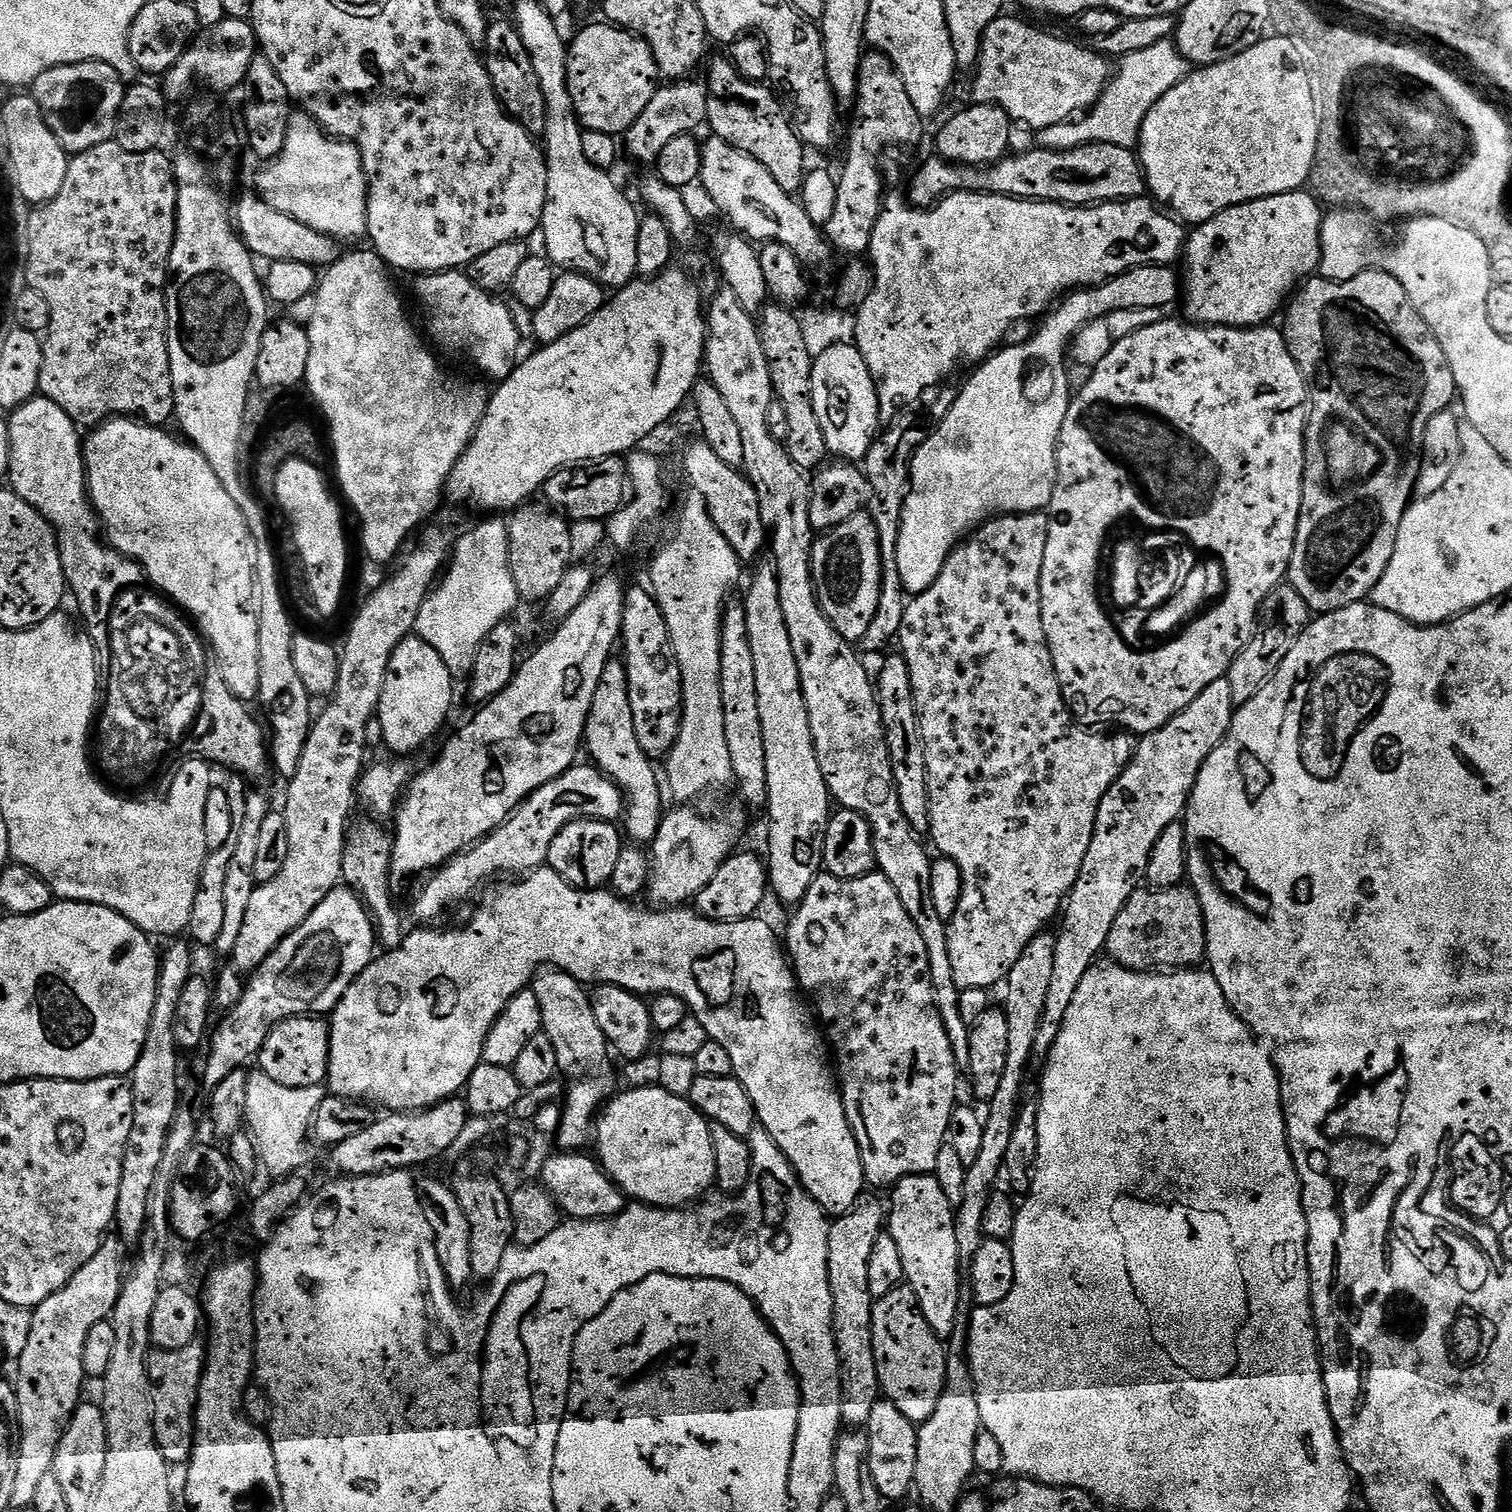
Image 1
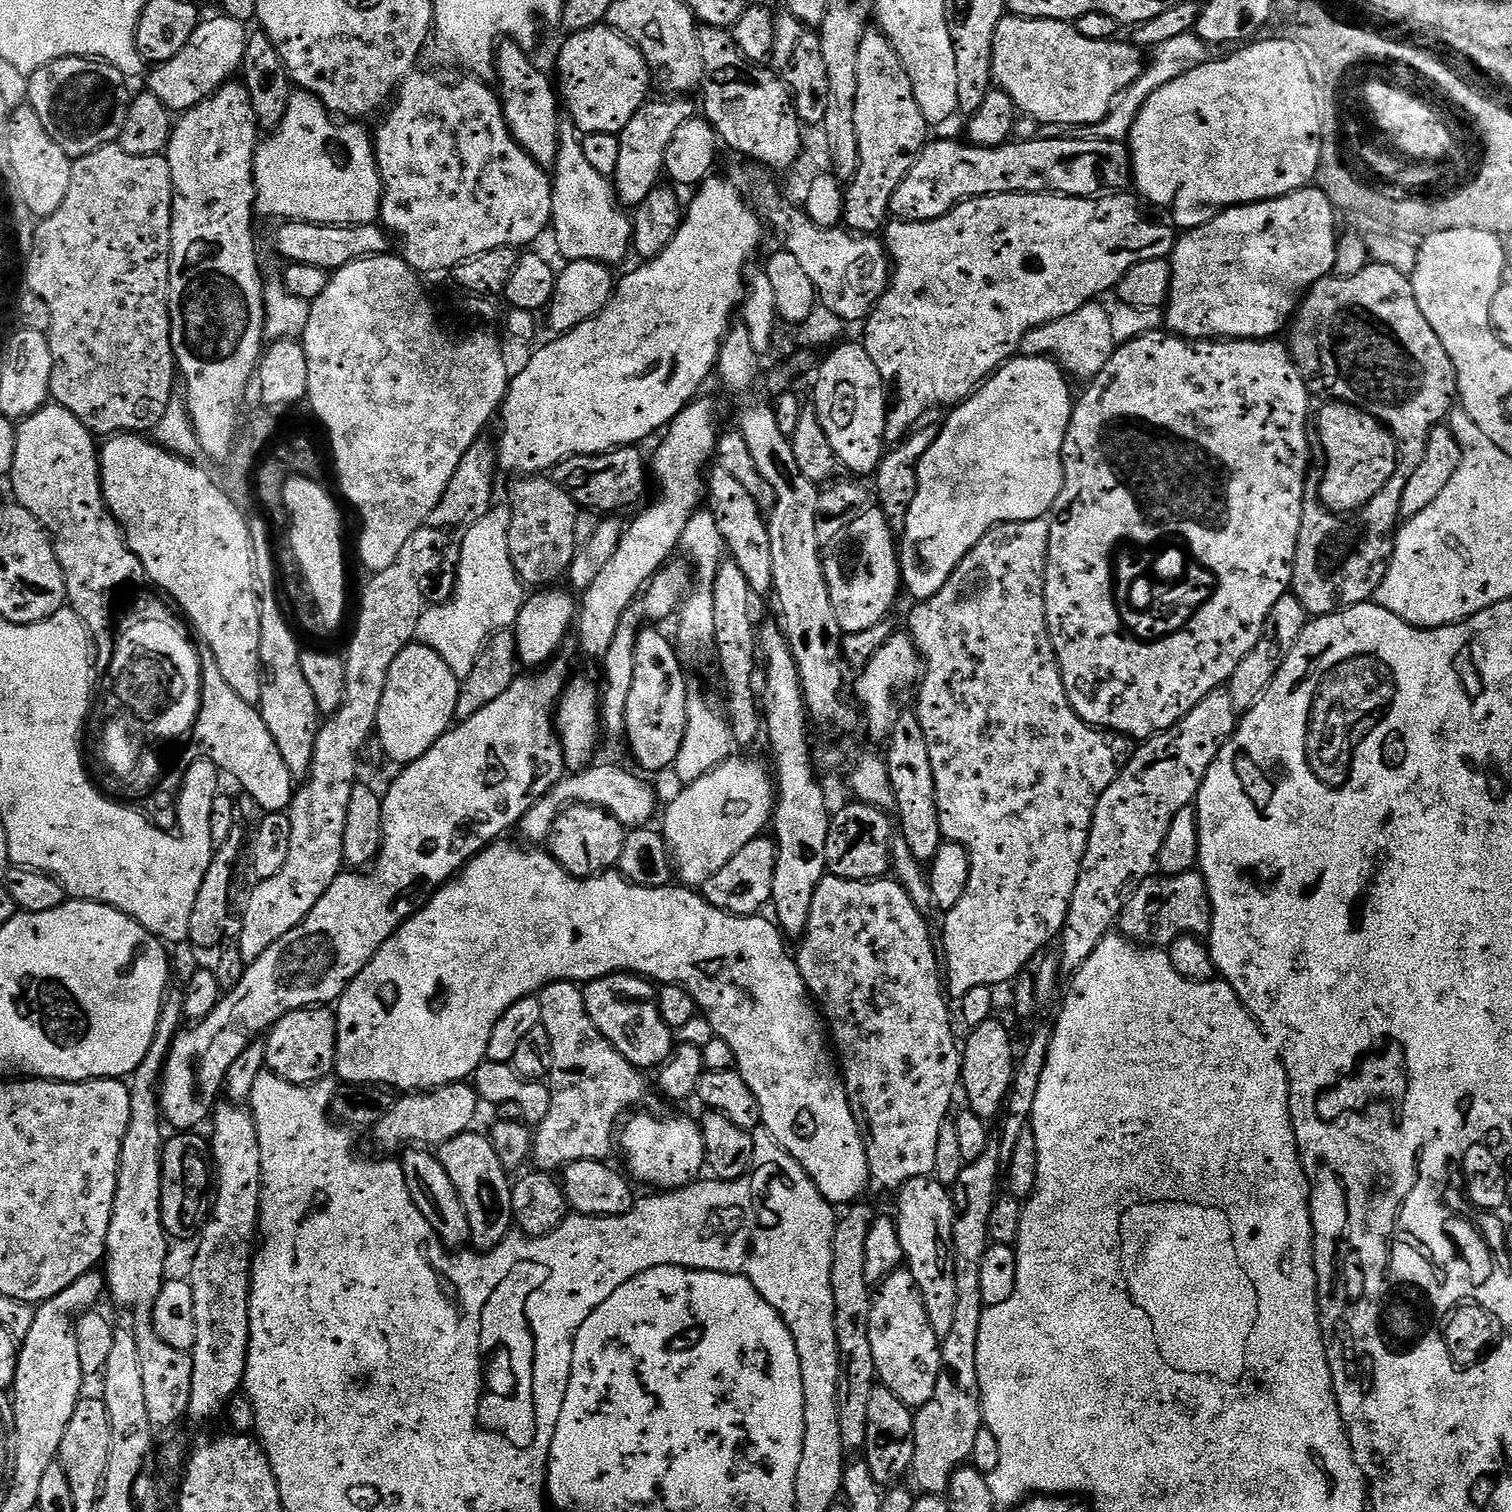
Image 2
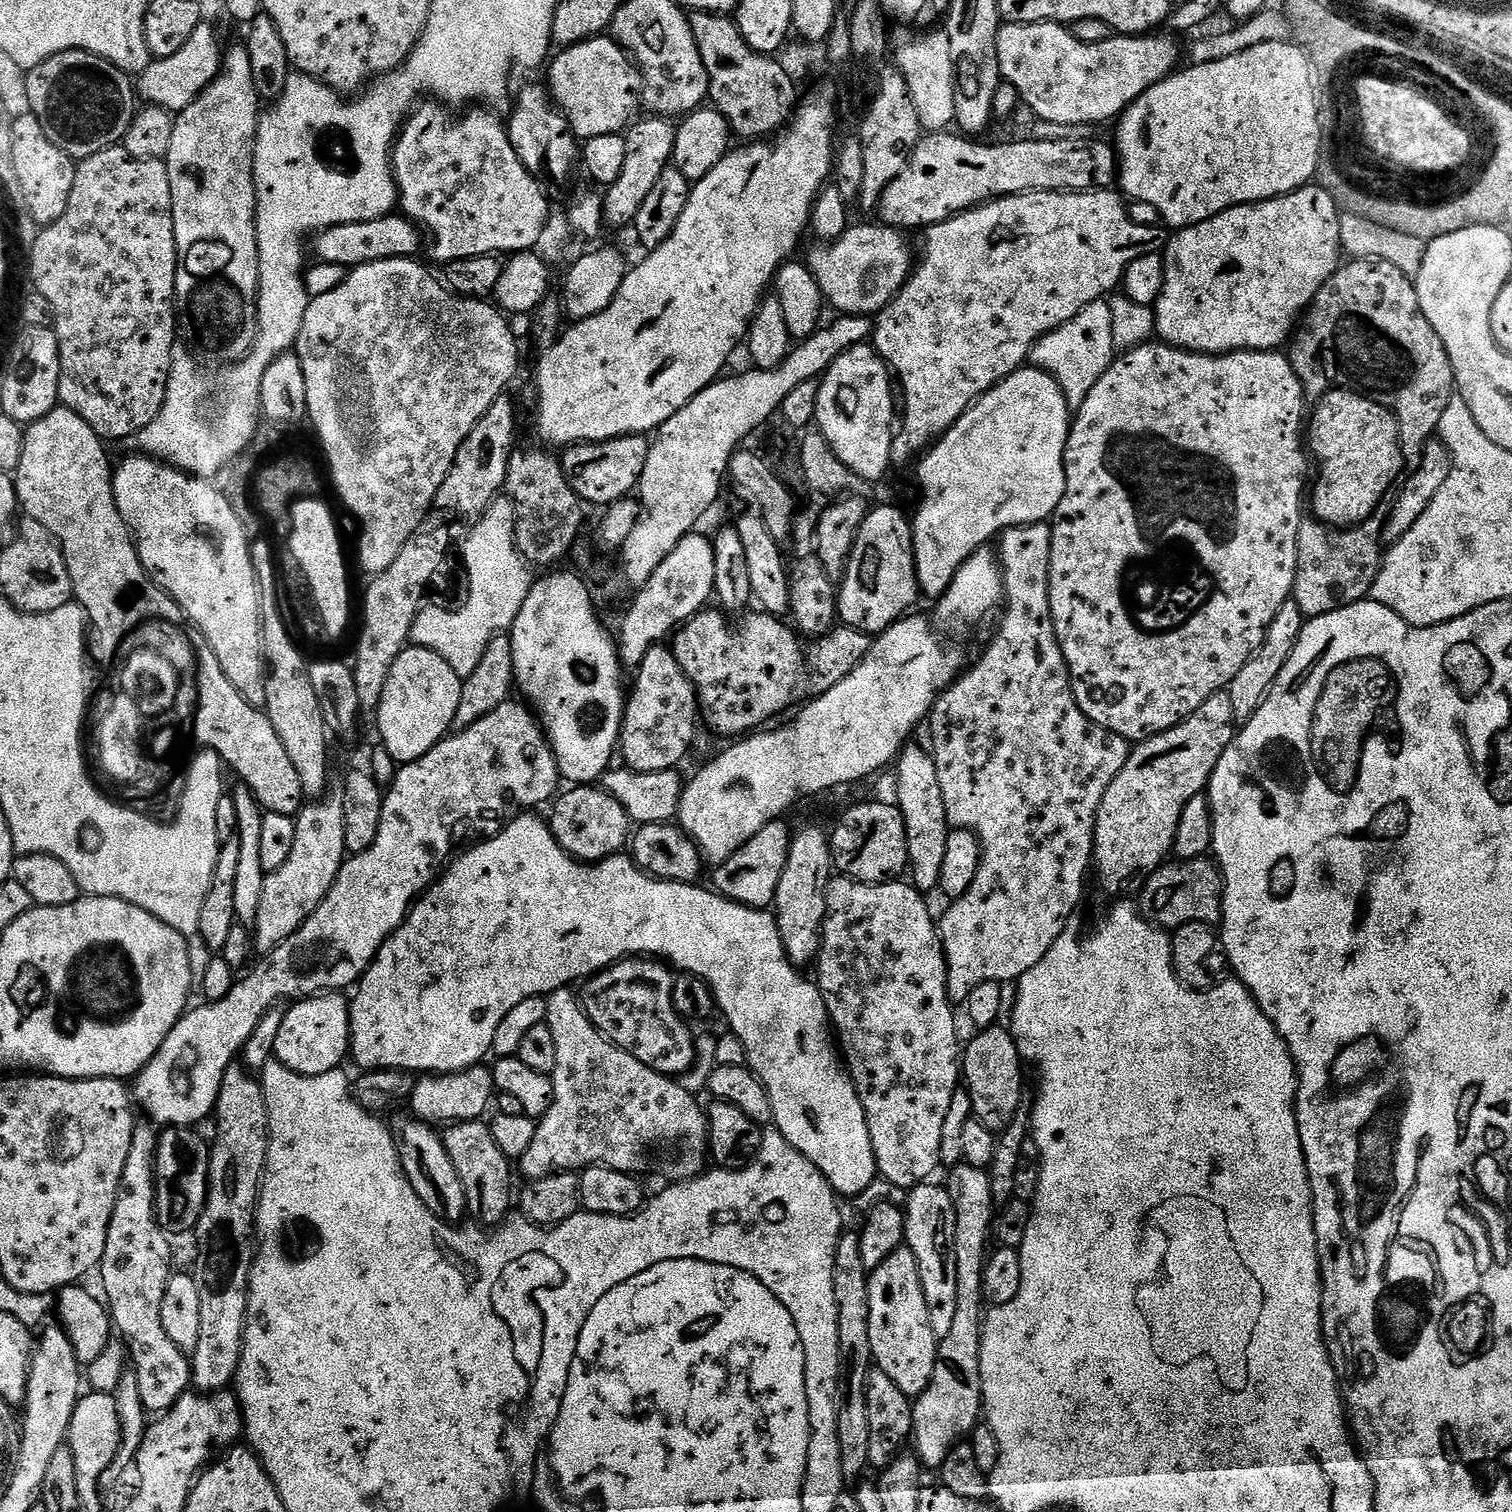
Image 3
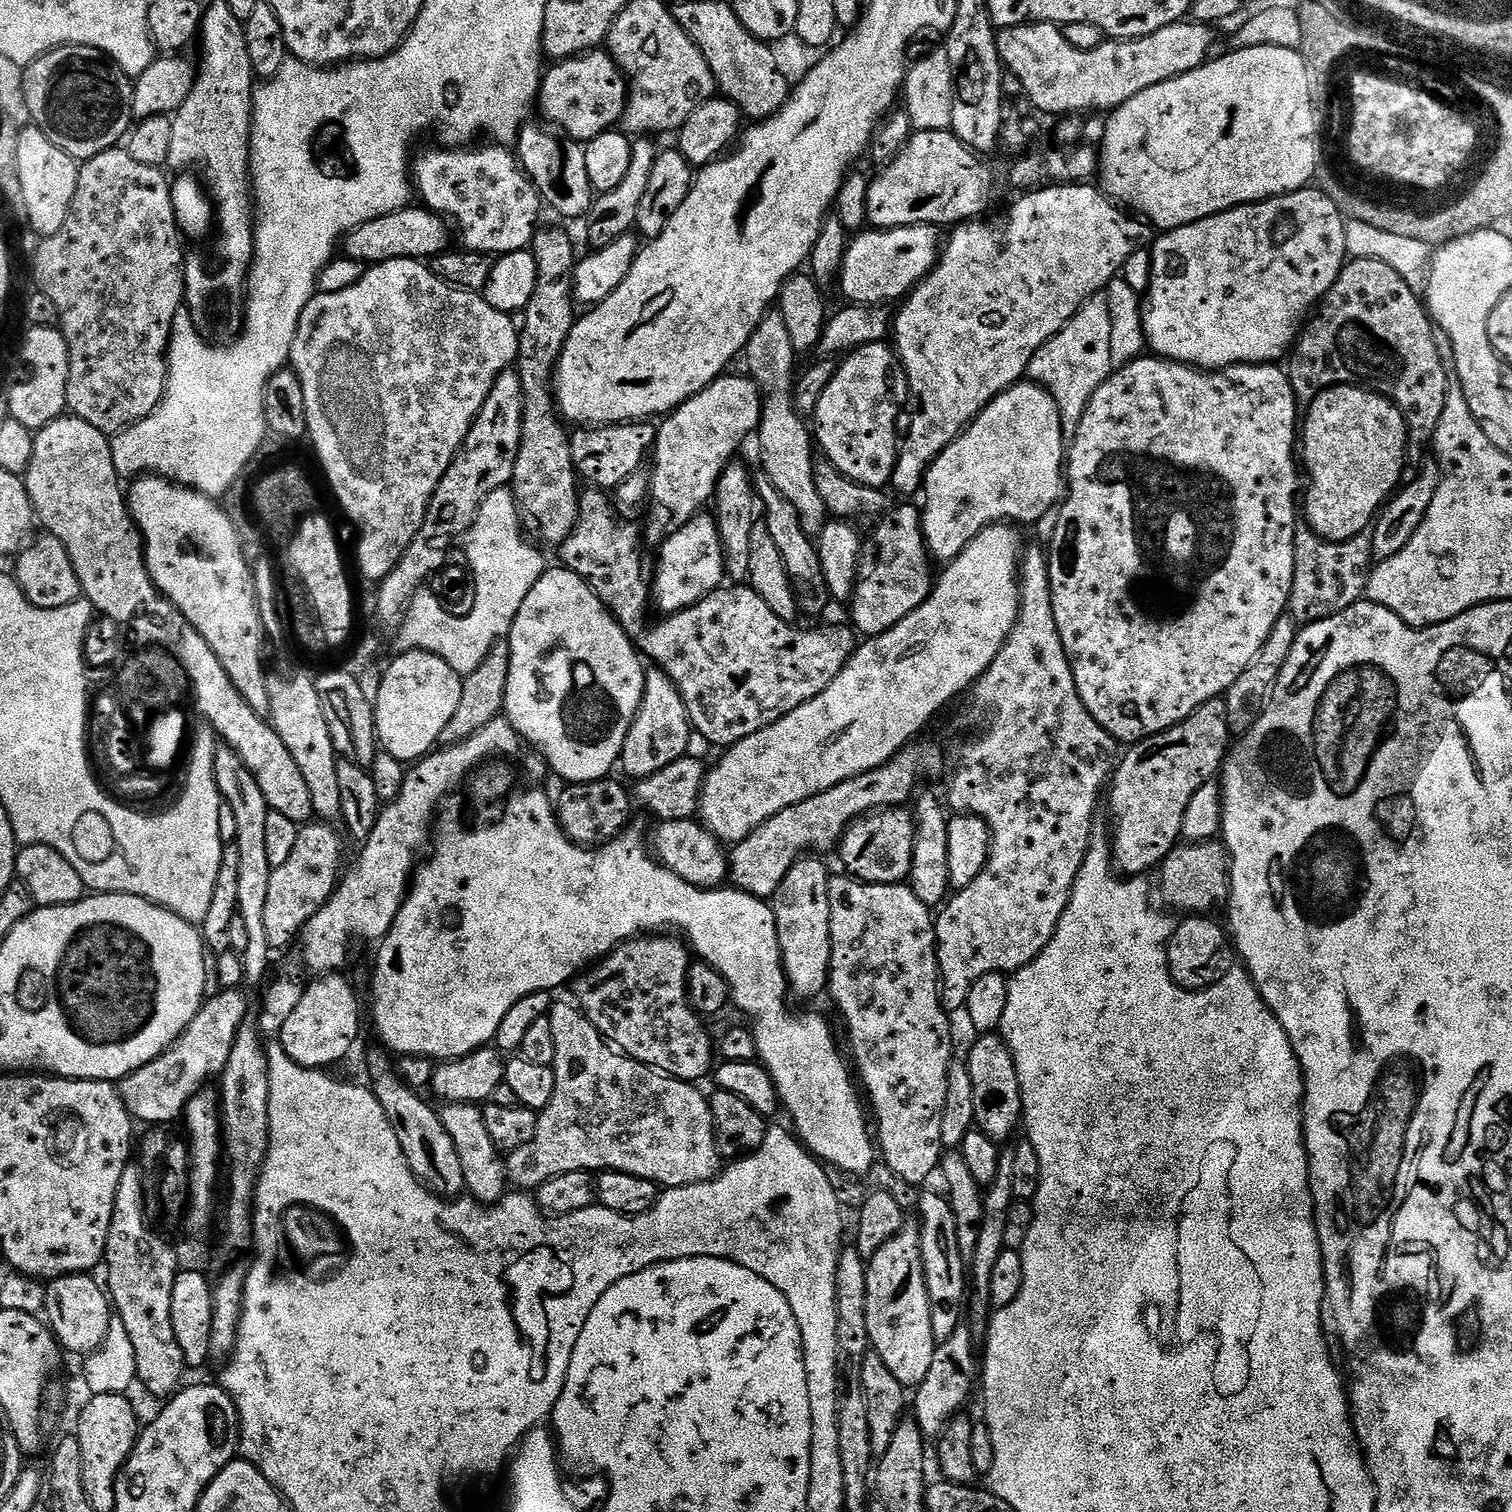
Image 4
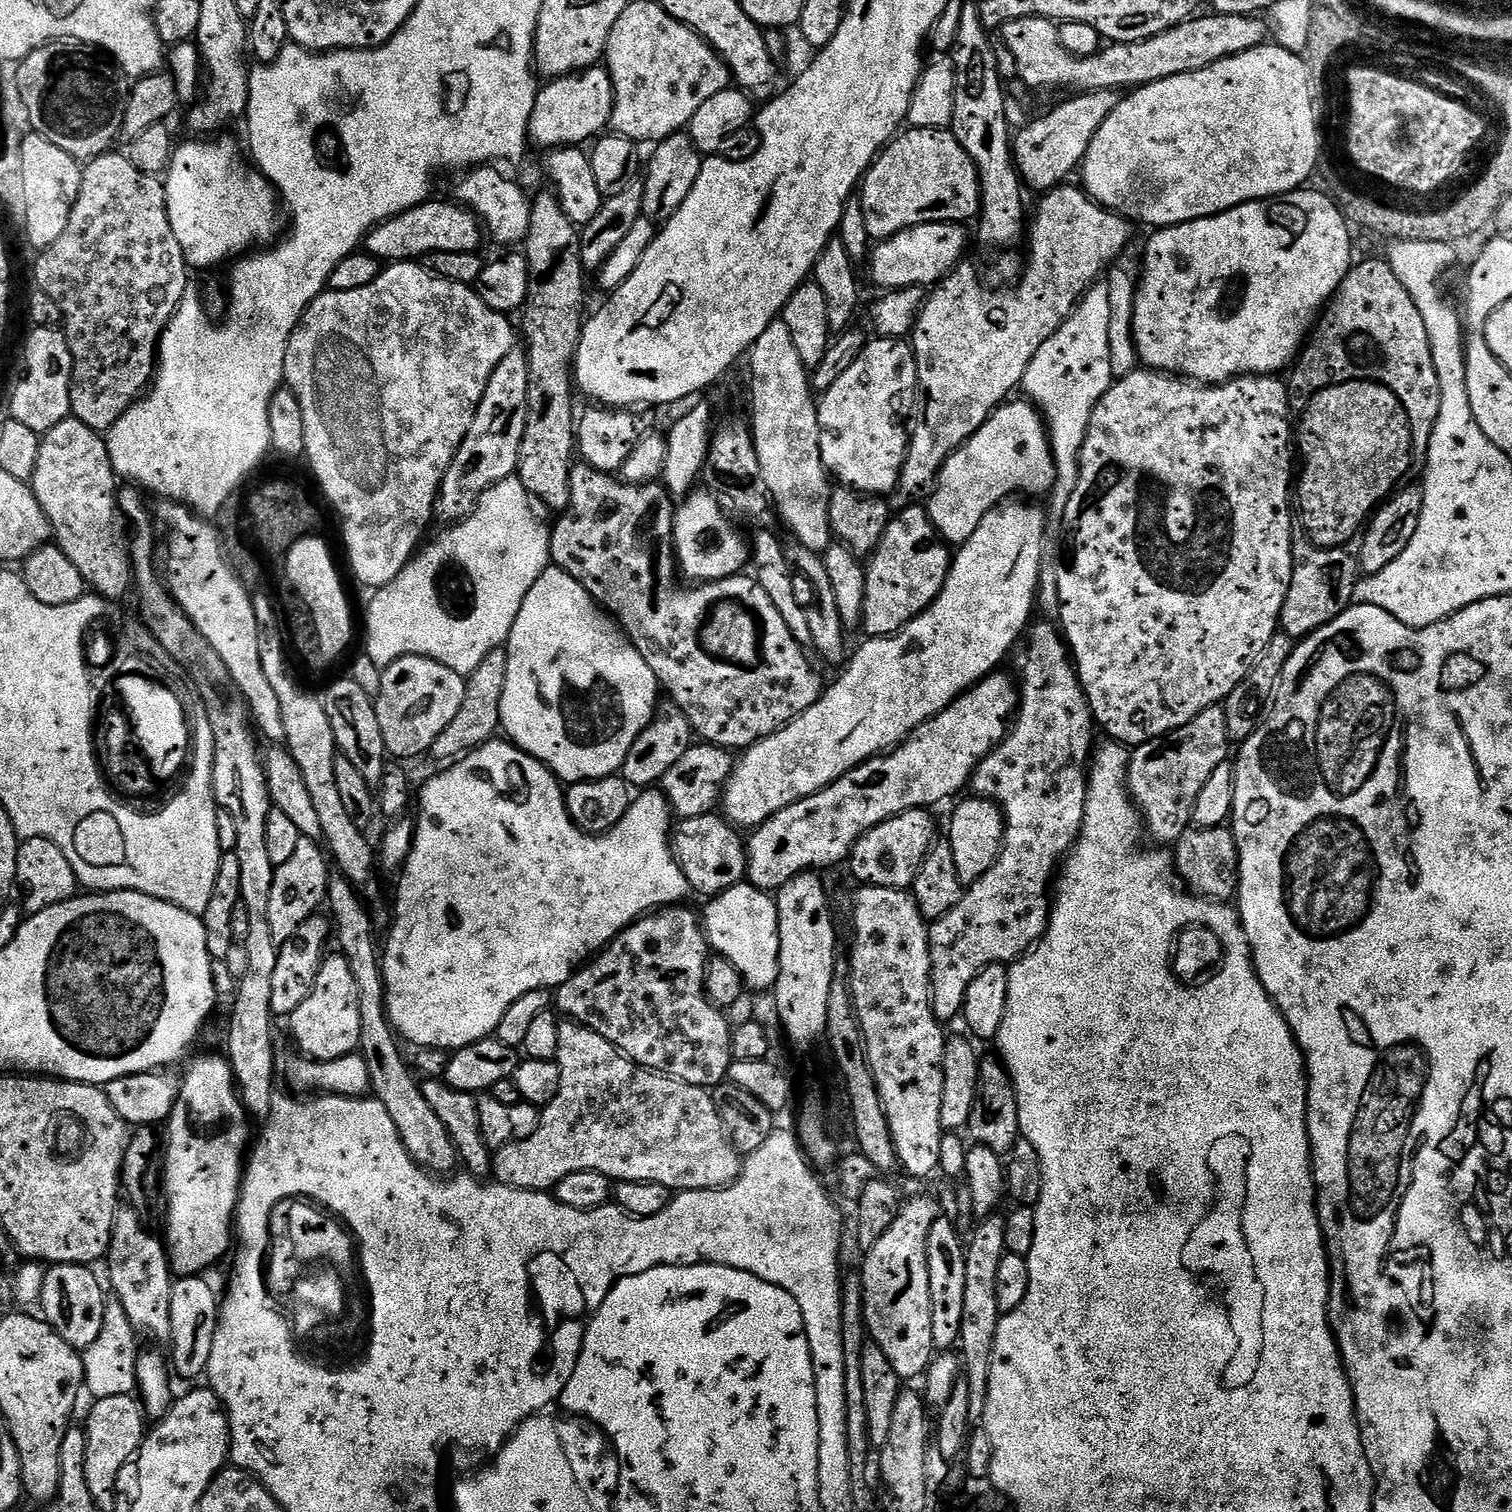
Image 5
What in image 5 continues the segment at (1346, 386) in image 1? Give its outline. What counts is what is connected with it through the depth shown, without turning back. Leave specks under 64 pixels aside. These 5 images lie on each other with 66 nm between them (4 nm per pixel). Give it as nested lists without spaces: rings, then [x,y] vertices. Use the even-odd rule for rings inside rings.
[[[1384,258],[1364,260],[1361,264],[1359,261],[1353,266],[1321,311],[1300,355],[1296,357],[1286,376],[1289,409],[1303,410],[1322,390],[1351,380],[1372,380],[1376,384],[1385,384],[1400,399],[1412,427],[1413,461],[1427,460],[1430,438],[1434,434],[1434,422],[1438,422],[1438,405],[1442,402],[1440,383],[1434,370],[1430,338],[1426,338],[1422,314],[1418,314],[1414,298],[1410,298],[1406,286],[1398,282],[1398,274],[1394,274]],[[1296,530],[1292,534],[1292,577],[1286,590],[1286,602],[1282,602],[1279,627],[1293,641],[1299,642],[1304,637],[1314,634],[1322,626],[1334,622],[1338,614],[1342,614],[1353,605],[1352,595],[1357,580],[1361,579],[1360,562],[1355,551],[1348,552],[1347,547],[1319,548],[1312,544],[1303,531]]]

